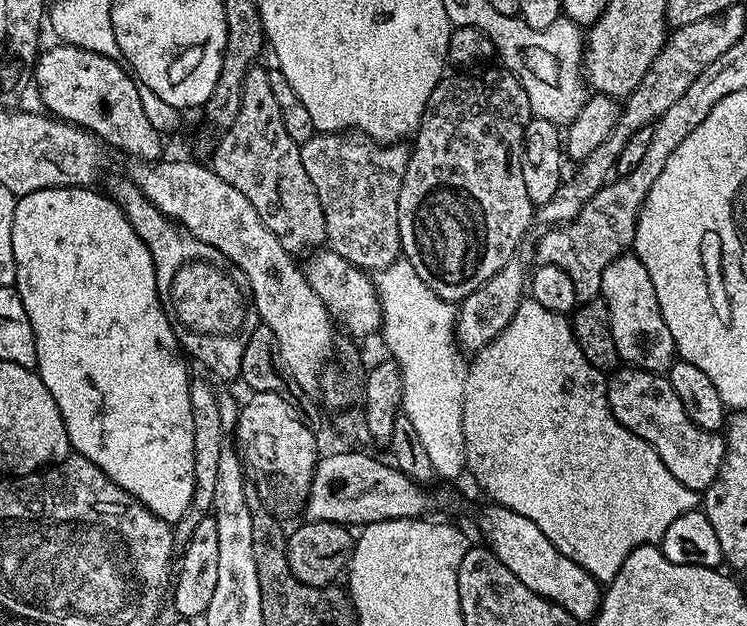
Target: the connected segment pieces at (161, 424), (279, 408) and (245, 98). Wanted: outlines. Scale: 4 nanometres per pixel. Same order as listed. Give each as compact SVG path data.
M95 187L43 188L19 197L14 210L14 262L16 263L16 292L22 298L26 318L34 330L36 347L35 371L42 378L46 390L58 402L62 422L66 426L71 451L78 456L90 458L98 470L102 470L122 490L126 490L138 502L142 502L155 516L169 522L178 521L186 514L194 498L194 414L190 410L190 375L184 365L185 357L178 347L178 341L164 307L158 298L158 286L154 274L154 258L142 238L130 226L126 214L111 196L103 191L95 192Z
M252 392L249 397L248 401L243 401L236 423L235 447L265 506L278 518L299 517L308 500L316 469L317 433L306 430L306 426L298 422L298 414L278 394Z
M254 66L246 74L242 82L242 106L238 110L238 118L229 126L216 141L216 151L210 157L210 167L213 172L222 178L222 182L230 182L238 194L243 194L258 210L258 218L274 233L278 242L287 252L293 254L311 253L319 249L325 243L324 215L322 214L322 202L318 202L318 194L314 190L314 182L306 175L306 166L302 166L300 157L300 144L298 140L288 133L284 125L284 116L280 113L280 100L272 89L272 80L268 72L261 66Z

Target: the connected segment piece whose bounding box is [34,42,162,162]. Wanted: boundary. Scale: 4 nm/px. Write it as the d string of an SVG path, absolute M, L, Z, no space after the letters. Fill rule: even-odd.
M63 42L53 43L53 48L45 47L43 51L37 55L36 66L34 69L34 88L40 91L40 100L45 104L47 111L51 113L53 117L61 120L67 120L70 124L76 124L80 128L85 128L87 132L91 132L93 136L99 138L105 145L108 144L112 148L117 148L120 152L125 152L128 156L133 156L133 161L136 162L156 162L161 159L162 153L160 153L160 140L162 140L162 133L155 128L150 122L150 118L146 118L146 110L142 110L142 98L138 98L138 83L134 79L133 73L129 71L127 67L120 60L111 60L106 58L102 54L94 54L90 50L82 50L78 46L73 44L66 44Z

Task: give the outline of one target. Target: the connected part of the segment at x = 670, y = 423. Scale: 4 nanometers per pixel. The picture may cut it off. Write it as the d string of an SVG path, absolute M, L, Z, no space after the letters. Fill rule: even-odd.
M624 366L613 371L606 383L614 418L618 418L618 422L626 426L626 430L638 434L638 438L646 441L656 451L658 458L662 458L666 470L670 470L670 474L674 474L674 478L678 478L682 486L692 492L703 493L705 488L714 483L724 464L726 441L720 432L707 432L690 422L667 375Z

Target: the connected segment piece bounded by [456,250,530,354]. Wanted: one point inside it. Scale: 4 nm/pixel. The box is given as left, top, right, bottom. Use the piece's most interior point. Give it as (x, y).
(483, 314)

